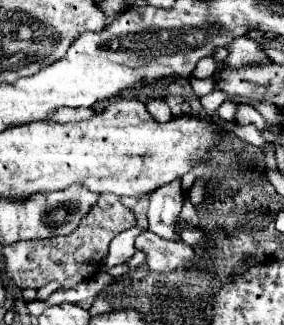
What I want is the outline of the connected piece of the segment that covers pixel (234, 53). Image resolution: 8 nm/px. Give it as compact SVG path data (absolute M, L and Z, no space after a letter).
M248 36L236 38L232 40L232 44L228 46L228 60L224 62L224 66L244 66L244 64L268 64L268 56L258 48L258 44L254 40L250 40Z

